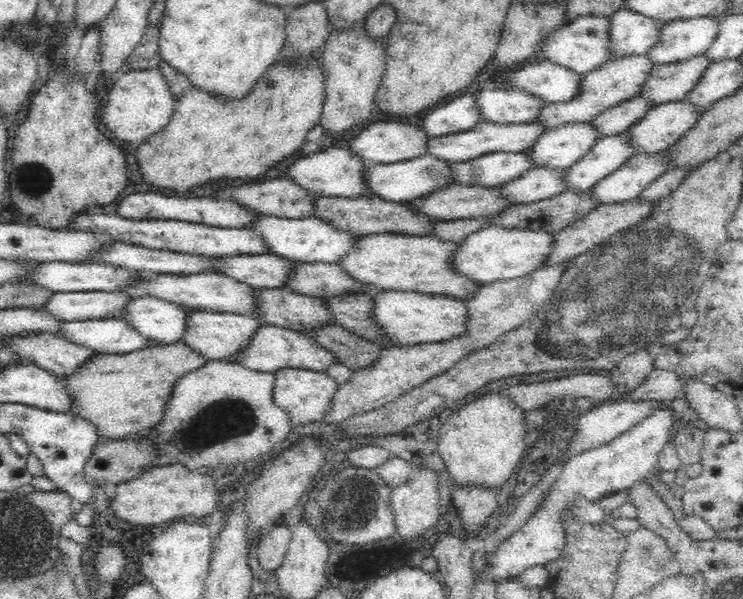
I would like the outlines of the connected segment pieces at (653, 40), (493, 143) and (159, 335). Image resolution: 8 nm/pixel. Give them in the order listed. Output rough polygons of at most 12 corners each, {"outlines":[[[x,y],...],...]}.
{"outlines":[[[621,8],[611,14],[616,56],[648,54],[665,21]],[[484,120],[431,137],[428,153],[453,163],[525,152],[549,126]],[[148,294],[122,317],[155,345],[179,342],[192,309]]]}

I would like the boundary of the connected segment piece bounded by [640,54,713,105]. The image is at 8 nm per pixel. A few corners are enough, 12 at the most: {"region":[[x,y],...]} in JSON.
{"region":[[700,54],[658,65],[640,93],[680,101],[713,60]]}

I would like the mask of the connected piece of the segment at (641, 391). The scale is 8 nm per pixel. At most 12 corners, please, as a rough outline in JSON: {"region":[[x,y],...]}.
{"region":[[653,368],[629,398],[672,402],[684,398],[675,372]]}

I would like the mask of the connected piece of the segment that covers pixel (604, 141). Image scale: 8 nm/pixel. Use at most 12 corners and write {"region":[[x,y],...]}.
{"region":[[631,131],[600,137],[567,174],[589,190],[638,154]]}

